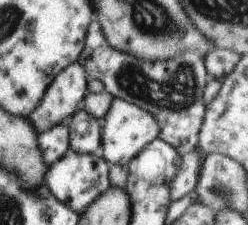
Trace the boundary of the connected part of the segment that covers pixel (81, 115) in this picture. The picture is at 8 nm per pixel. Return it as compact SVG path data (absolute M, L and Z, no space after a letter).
M80 107L70 120L69 147L74 152L94 154L100 152L102 122Z

